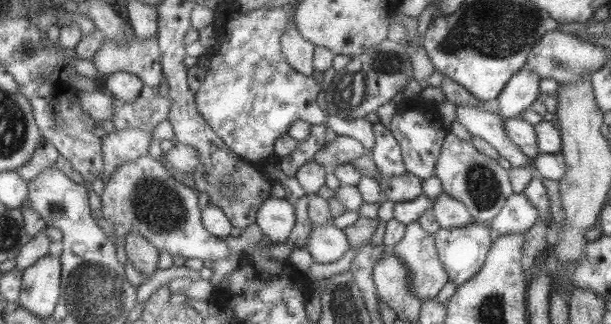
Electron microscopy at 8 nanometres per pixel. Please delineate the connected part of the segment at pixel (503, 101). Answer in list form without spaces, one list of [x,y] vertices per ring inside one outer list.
[[[522,68],[513,73],[495,100],[497,114],[503,120],[519,117],[519,113],[530,108],[537,99],[540,93],[538,86],[539,77],[529,69]]]

